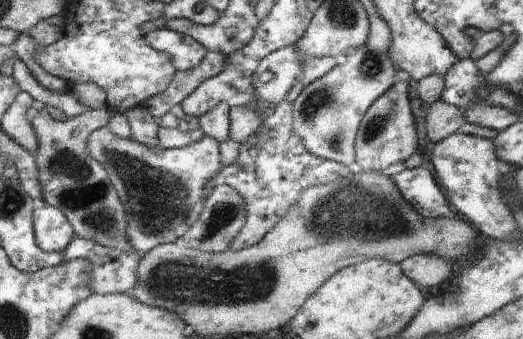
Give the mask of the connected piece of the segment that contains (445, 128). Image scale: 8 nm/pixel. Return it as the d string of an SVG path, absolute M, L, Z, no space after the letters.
M441 98L429 105L425 119L427 137L436 144L458 131L464 121L465 111L460 107L444 102Z

